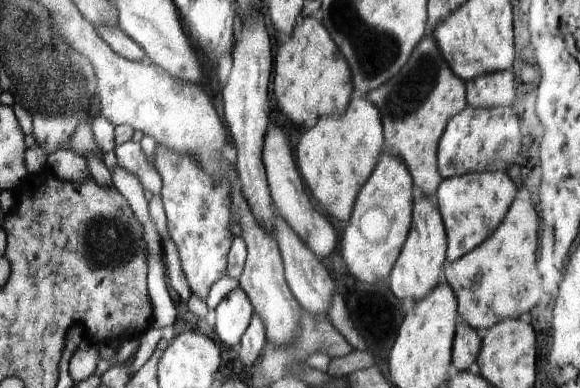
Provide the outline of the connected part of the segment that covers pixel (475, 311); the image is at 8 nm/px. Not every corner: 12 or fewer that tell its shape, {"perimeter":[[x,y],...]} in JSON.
{"perimeter":[[522,194],[491,237],[449,263],[458,315],[475,329],[529,313],[541,287],[537,212]]}

